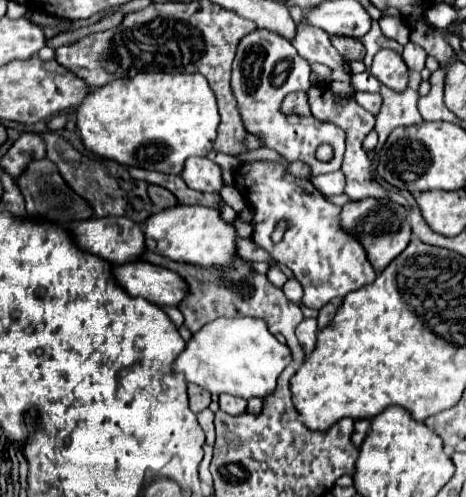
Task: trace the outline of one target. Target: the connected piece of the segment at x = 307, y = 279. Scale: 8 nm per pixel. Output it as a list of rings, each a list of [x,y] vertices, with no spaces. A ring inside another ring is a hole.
[[[247,162],[235,174],[237,190],[255,210],[251,222],[255,230],[255,244],[265,248],[277,262],[291,268],[305,290],[305,296],[301,300],[305,306],[319,310],[331,298],[343,298],[377,278],[361,244],[341,232],[339,206],[329,204],[325,196],[321,196],[321,192],[313,188],[311,178],[295,178],[279,162]],[[281,220],[287,224],[287,230],[283,234],[283,240],[279,244],[273,244],[269,240]]]

